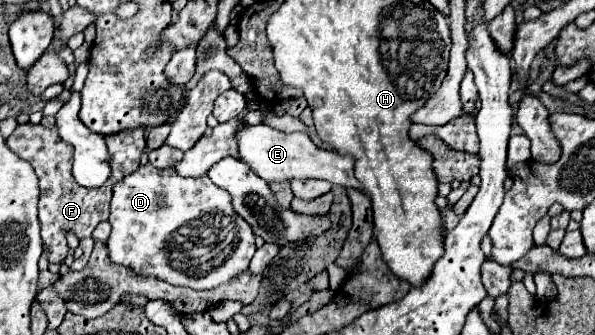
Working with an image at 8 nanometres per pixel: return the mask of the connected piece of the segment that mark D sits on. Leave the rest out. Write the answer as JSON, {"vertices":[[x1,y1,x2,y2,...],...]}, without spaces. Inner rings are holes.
{"vertices":[[146,164,146,166,140,166,138,172,130,174,130,176,124,176,118,184,114,184,114,196,112,196,112,202,110,202,110,224,112,224,112,232,110,232,110,238,108,238,108,252,110,252,110,260,114,264,120,264,120,266,126,266,130,270,134,270,136,274,140,276,158,276,160,280,166,280,174,286,188,286,188,288,194,288,194,290,208,290,208,288,216,288,218,284,226,284,228,280,232,280,234,276,242,274,244,270,248,270,248,264,256,252,256,244,254,244,254,232,252,228,248,226,248,222,244,218,240,218,238,214,234,216,234,208,230,204,230,194,218,186,212,184,212,180,208,176,200,176,200,178,182,178,178,176,172,168,154,168,152,164]]}

